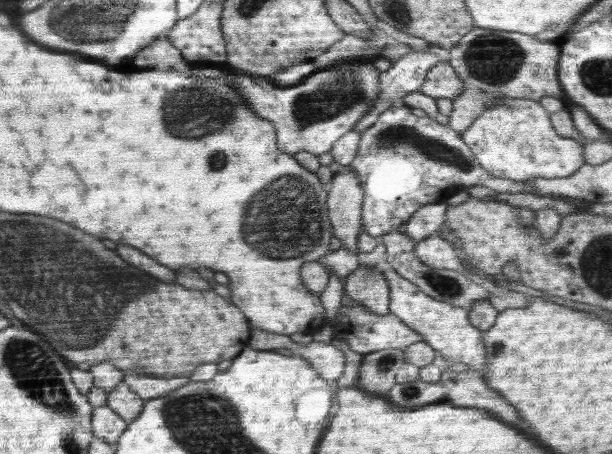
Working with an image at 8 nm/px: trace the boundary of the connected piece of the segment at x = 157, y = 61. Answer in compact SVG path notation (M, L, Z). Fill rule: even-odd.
M166 30L156 41L151 42L144 49L134 55L134 64L140 68L152 68L152 70L173 69L174 64L183 58L180 50L176 48L168 38L169 30Z

